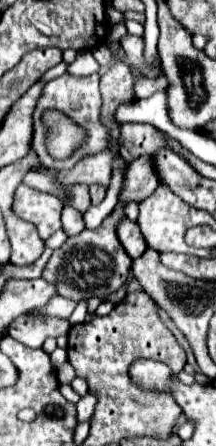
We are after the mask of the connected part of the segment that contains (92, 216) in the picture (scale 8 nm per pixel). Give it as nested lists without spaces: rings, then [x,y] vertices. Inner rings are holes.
[[[114,169],[112,173],[112,179],[110,179],[110,189],[106,191],[106,199],[96,205],[96,207],[90,207],[86,213],[84,213],[84,223],[88,229],[94,229],[98,227],[110,213],[112,209],[118,205],[118,195],[122,191],[122,183],[124,183],[124,177],[126,177],[126,169]]]

